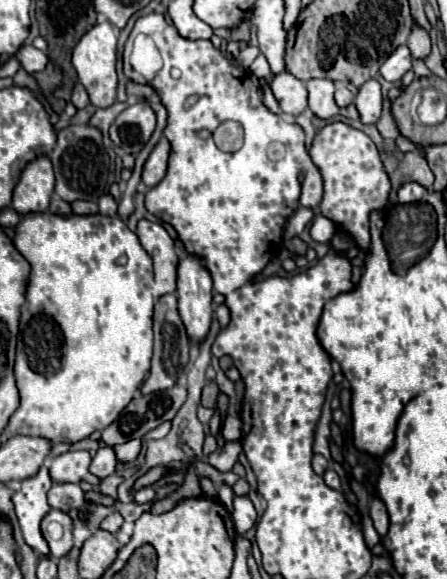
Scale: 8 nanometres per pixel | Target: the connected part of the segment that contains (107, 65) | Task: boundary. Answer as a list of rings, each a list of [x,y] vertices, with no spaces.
[[[100,20],[92,26],[76,44],[72,52],[72,64],[78,72],[82,86],[90,96],[90,104],[96,108],[108,108],[116,102],[116,32],[108,20]]]

